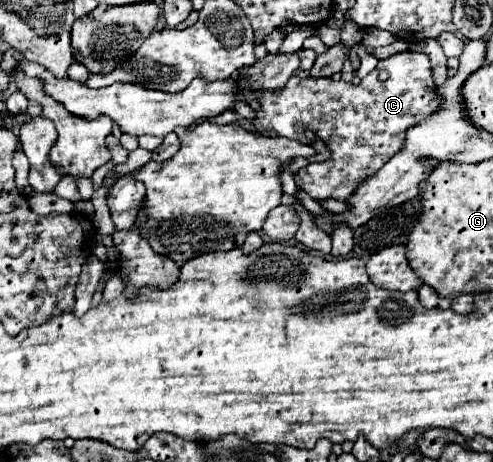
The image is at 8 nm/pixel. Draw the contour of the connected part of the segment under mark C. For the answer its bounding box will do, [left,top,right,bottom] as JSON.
[251,51,439,203]

